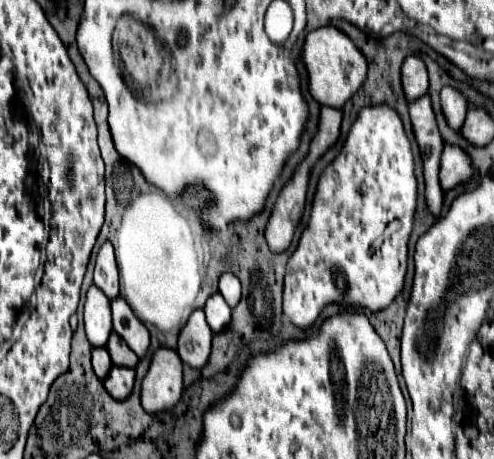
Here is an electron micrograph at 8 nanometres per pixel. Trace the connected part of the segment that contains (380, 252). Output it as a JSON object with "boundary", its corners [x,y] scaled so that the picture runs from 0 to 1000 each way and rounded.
{"boundary":[[[781,227],[733,235],[692,314],[688,336],[652,370],[644,388],[623,492],[607,510],[603,536],[579,575],[571,675],[595,710],[632,710],[652,671],[668,658],[688,658],[696,671],[737,667],[761,680],[781,671],[802,649],[818,623],[842,423],[846,410],[834,327],[810,253]]]}

